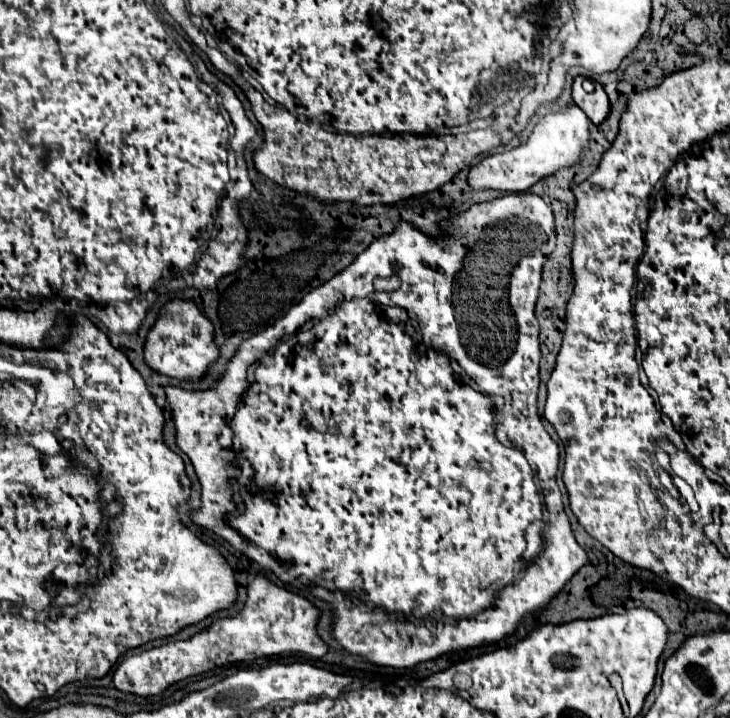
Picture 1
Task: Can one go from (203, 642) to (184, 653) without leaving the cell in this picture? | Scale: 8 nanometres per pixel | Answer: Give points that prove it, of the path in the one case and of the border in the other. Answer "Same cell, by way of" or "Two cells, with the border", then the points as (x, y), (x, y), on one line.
Same cell, by way of (187, 658)

